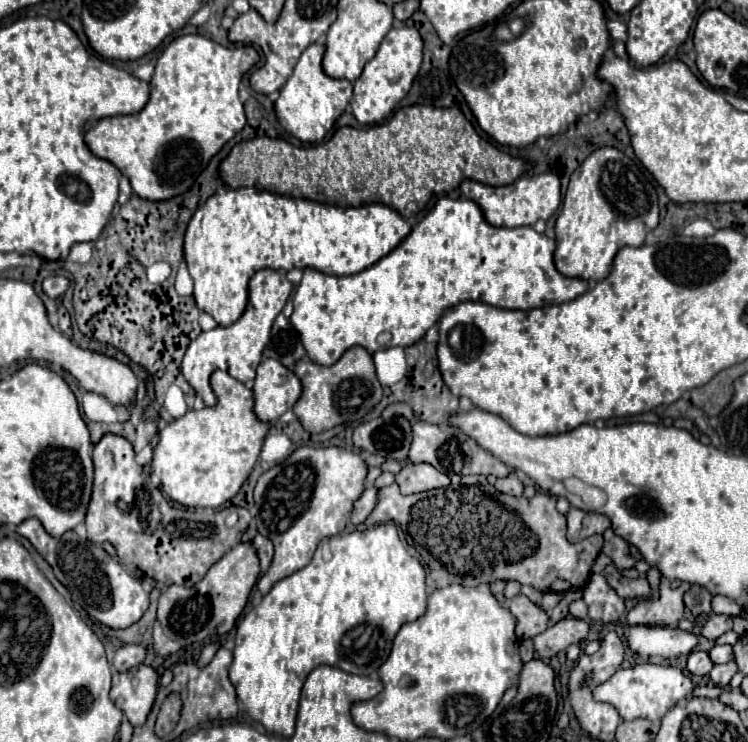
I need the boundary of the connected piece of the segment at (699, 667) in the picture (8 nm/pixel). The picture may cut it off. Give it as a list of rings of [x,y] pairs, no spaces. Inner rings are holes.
[[[692,652],[690,656],[688,656],[688,664],[686,664],[686,668],[688,668],[688,672],[690,674],[694,674],[694,676],[706,676],[706,674],[710,674],[710,670],[712,670],[712,660],[708,658],[708,654],[706,652]]]

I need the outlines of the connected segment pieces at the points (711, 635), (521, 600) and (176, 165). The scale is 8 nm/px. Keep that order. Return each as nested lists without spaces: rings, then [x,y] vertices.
[[[708,614],[702,622],[694,624],[692,634],[700,634],[706,640],[716,640],[724,632],[732,630],[732,616],[718,616],[718,614]]]
[[[518,594],[516,598],[510,600],[510,608],[512,616],[516,618],[516,636],[520,640],[528,640],[538,636],[540,632],[544,632],[548,628],[548,614],[538,608],[536,604],[532,604],[526,596]]]
[[[200,34],[174,38],[156,62],[148,104],[138,114],[102,118],[86,132],[86,146],[98,158],[112,162],[128,178],[132,192],[140,198],[164,202],[186,194],[204,166],[210,164],[212,156],[244,128],[246,116],[238,98],[238,86],[259,58],[250,45],[224,47]]]

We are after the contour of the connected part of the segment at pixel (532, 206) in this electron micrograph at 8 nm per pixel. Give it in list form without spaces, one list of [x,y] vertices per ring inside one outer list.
[[[540,174],[540,176],[530,176],[530,178],[518,178],[510,186],[500,186],[492,188],[474,180],[464,180],[460,186],[462,194],[468,200],[474,200],[480,210],[484,212],[484,218],[492,226],[534,226],[538,220],[548,220],[560,206],[562,192],[560,192],[560,180],[556,174]]]

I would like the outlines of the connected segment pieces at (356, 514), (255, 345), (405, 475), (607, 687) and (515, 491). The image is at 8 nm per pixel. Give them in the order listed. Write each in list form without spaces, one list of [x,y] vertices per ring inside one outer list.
[[[366,488],[364,494],[362,494],[362,496],[356,500],[356,504],[354,504],[352,522],[354,522],[354,524],[362,524],[362,522],[368,518],[368,514],[374,510],[376,502],[378,502],[378,490],[376,490],[376,488]]]
[[[258,270],[250,278],[248,286],[248,306],[244,314],[230,326],[216,326],[210,332],[202,332],[186,350],[186,356],[182,360],[182,374],[188,380],[188,384],[202,396],[204,404],[211,407],[217,402],[216,396],[210,386],[210,374],[220,368],[230,372],[240,382],[252,382],[256,376],[256,366],[260,364],[260,358],[264,346],[270,340],[270,328],[274,318],[282,312],[288,296],[292,292],[292,284],[286,280],[282,272],[276,270]]]
[[[406,464],[400,474],[396,474],[396,484],[402,494],[418,494],[424,490],[446,488],[450,478],[428,464]]]
[[[642,664],[634,668],[620,668],[608,682],[600,686],[592,686],[594,698],[600,702],[612,704],[624,720],[660,720],[672,706],[680,700],[686,700],[688,694],[694,690],[694,682],[676,666],[654,666]]]
[[[510,474],[510,476],[506,476],[506,478],[496,480],[496,490],[504,492],[504,494],[510,494],[510,496],[522,496],[524,486],[522,486],[522,482],[518,480],[516,474]]]

